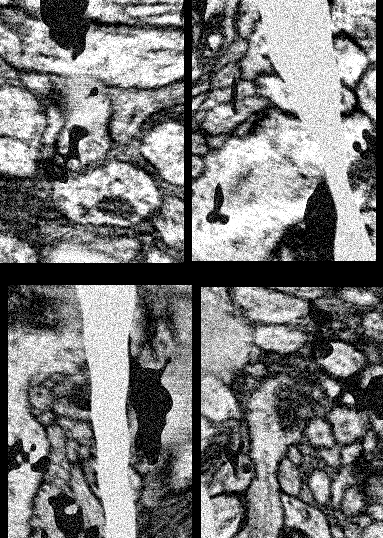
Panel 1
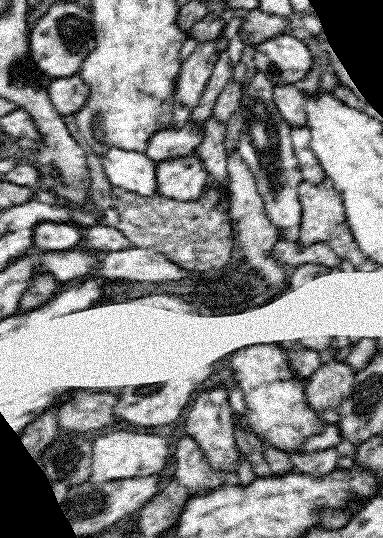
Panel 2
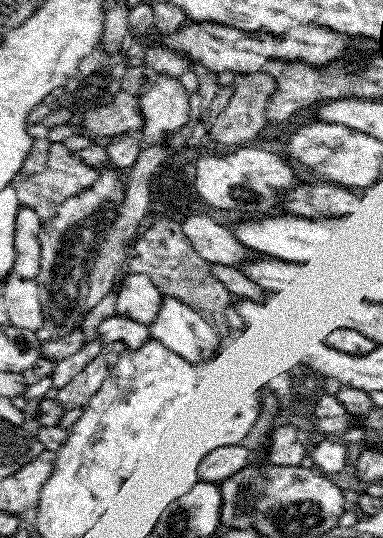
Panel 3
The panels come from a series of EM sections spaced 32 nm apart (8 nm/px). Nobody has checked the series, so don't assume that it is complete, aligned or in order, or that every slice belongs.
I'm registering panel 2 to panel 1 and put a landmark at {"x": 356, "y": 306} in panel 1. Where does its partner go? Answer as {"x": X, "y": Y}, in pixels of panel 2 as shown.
{"x": 68, "y": 287}

